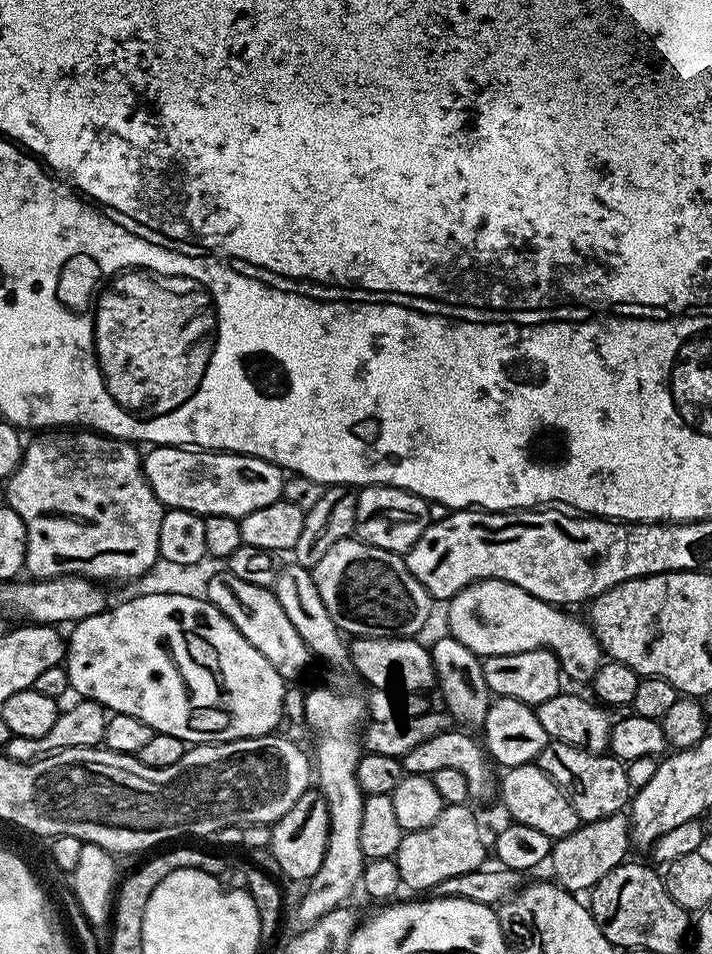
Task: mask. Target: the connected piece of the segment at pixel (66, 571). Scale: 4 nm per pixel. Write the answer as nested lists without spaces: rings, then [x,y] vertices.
[[[44,430],[39,434],[33,435],[36,436],[33,440],[29,439],[24,446],[24,457],[20,460],[20,464],[16,468],[16,472],[13,476],[9,476],[6,481],[6,487],[8,487],[8,504],[7,507],[11,509],[11,511],[16,513],[16,516],[22,523],[24,523],[24,531],[26,533],[26,547],[24,550],[24,568],[26,572],[29,572],[29,577],[39,578],[41,580],[53,580],[55,576],[87,576],[89,580],[95,580],[97,582],[105,582],[104,580],[136,580],[139,578],[143,572],[148,572],[151,570],[155,564],[158,564],[158,557],[160,555],[160,551],[158,550],[158,530],[160,529],[160,523],[162,522],[162,518],[164,517],[165,509],[162,507],[159,500],[157,500],[156,496],[153,494],[152,489],[149,488],[147,480],[144,479],[141,469],[139,467],[131,468],[130,465],[138,460],[138,452],[136,456],[136,448],[137,445],[135,443],[126,441],[126,440],[118,440],[110,436],[105,436],[98,432],[93,432],[91,430]]]

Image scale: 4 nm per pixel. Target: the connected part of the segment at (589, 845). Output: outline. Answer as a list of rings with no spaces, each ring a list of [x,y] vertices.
[[[615,812],[613,816],[604,816],[601,820],[589,820],[581,823],[570,834],[555,841],[552,846],[550,865],[555,883],[573,894],[587,893],[598,881],[606,878],[610,870],[625,863],[624,856],[630,849],[630,820],[624,812]]]

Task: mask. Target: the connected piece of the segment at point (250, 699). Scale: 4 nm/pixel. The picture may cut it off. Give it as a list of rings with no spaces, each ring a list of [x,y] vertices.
[[[148,592],[145,596],[136,596],[133,600],[124,600],[121,604],[105,607],[104,611],[94,614],[85,620],[75,621],[72,637],[69,635],[66,640],[66,669],[68,673],[68,683],[71,691],[77,692],[77,697],[85,700],[95,700],[97,704],[103,706],[109,713],[130,714],[146,726],[150,726],[153,733],[161,732],[170,734],[174,738],[183,740],[185,745],[195,746],[198,744],[221,744],[227,740],[241,740],[251,736],[266,736],[277,731],[276,723],[280,720],[280,715],[284,712],[284,687],[286,681],[284,677],[266,662],[266,658],[222,614],[215,608],[207,598],[200,600],[196,596],[183,596],[180,592]]]

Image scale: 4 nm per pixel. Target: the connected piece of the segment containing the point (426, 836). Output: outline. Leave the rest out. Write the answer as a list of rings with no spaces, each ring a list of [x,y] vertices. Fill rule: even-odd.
[[[467,803],[449,804],[422,830],[405,832],[395,854],[398,874],[402,874],[405,889],[420,894],[423,888],[435,890],[446,878],[458,878],[458,874],[481,871],[484,864],[484,836],[480,824]]]

